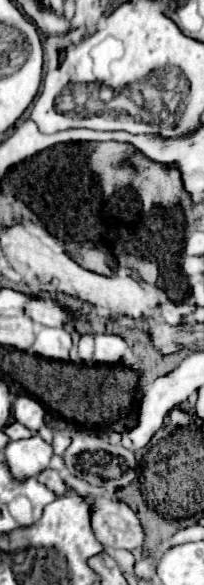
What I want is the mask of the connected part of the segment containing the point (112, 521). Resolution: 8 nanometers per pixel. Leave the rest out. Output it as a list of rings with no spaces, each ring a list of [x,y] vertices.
[[[83,496],[83,498],[85,498],[85,502],[89,502],[89,506],[93,510],[91,526],[101,544],[105,544],[107,548],[127,548],[127,550],[135,550],[135,548],[143,546],[143,528],[127,504],[113,502],[107,498],[91,498],[91,496]]]

